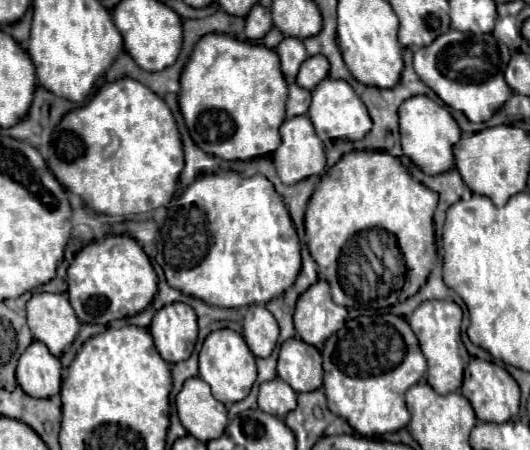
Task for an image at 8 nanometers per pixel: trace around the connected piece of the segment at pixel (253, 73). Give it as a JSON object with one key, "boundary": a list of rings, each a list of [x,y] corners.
{"boundary":[[[211,32],[195,44],[183,72],[181,72],[181,90],[179,90],[179,108],[185,118],[187,130],[193,142],[207,154],[221,160],[251,160],[263,154],[273,152],[279,144],[279,126],[285,118],[287,102],[287,82],[279,68],[279,56],[275,50],[237,40],[233,36],[223,36],[223,32]]]}

